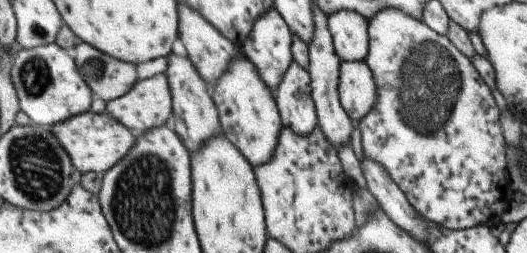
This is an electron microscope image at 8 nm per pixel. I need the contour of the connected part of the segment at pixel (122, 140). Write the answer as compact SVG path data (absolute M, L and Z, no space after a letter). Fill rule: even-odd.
M90 110L80 116L71 117L64 123L54 124L51 129L70 154L76 169L82 173L108 172L128 155L137 143L136 135L105 111L99 114Z

